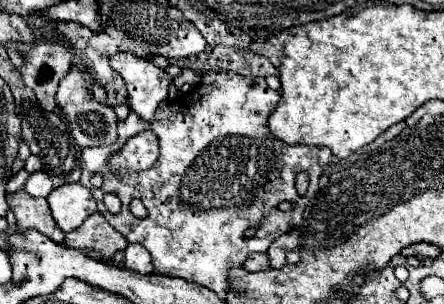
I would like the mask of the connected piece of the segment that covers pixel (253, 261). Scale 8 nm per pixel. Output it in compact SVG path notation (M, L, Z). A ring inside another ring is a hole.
M254 253L254 255L250 255L248 259L246 259L246 263L244 263L244 269L246 271L268 271L270 269L270 265L268 265L268 255L266 253Z

